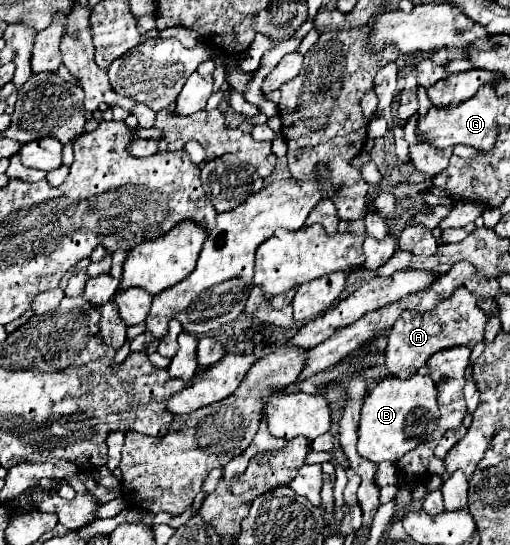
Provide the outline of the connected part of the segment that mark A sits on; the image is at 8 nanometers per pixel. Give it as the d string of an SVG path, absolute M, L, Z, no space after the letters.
M457 287L451 297L447 297L429 313L419 313L411 309L403 311L403 315L395 321L391 329L385 351L385 365L395 377L409 379L417 373L421 365L427 363L427 359L433 353L455 345L473 347L475 343L483 341L483 337L485 337L485 313L477 307L473 293L469 293L465 287Z

